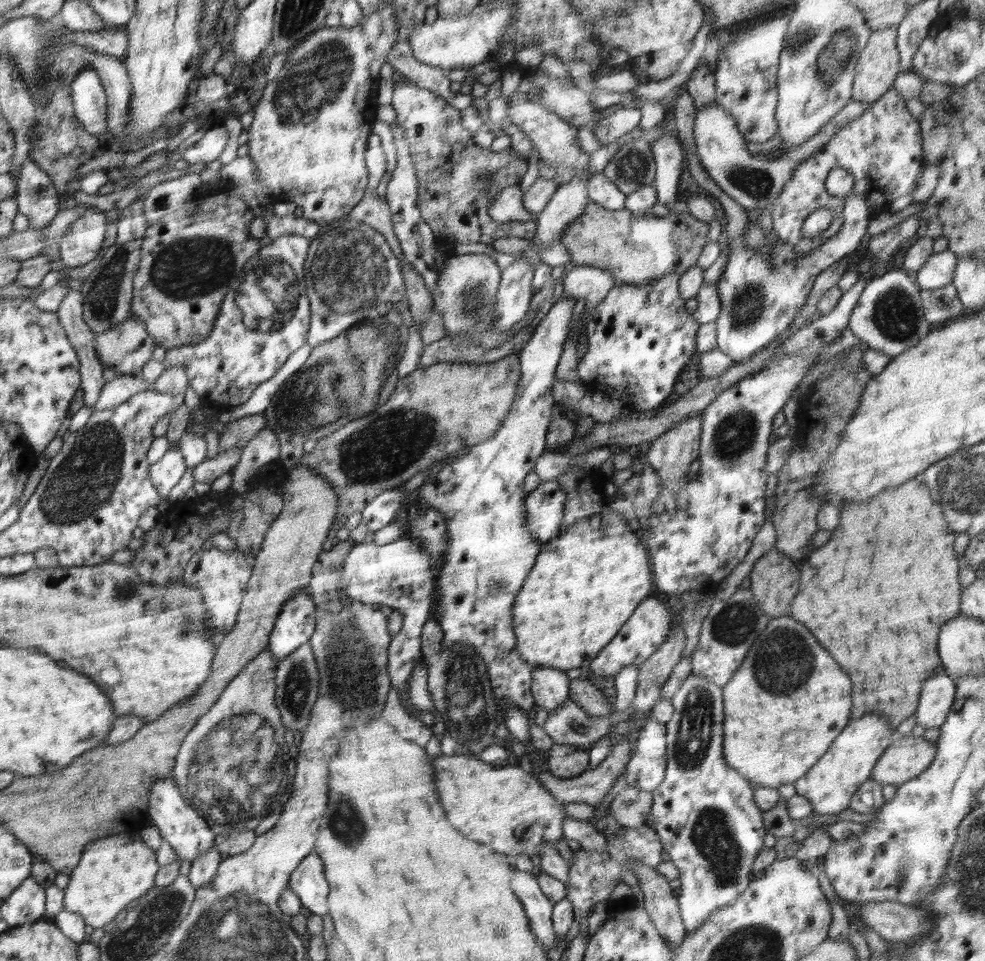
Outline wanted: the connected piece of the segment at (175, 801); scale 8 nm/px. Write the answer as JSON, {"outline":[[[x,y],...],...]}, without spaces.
{"outline":[[[172,771],[168,774],[168,778],[156,782],[155,786],[152,786],[148,798],[150,798],[148,806],[150,806],[151,821],[159,828],[161,838],[172,846],[180,863],[186,860],[192,864],[200,854],[208,852],[212,846],[215,846],[214,832],[204,822],[204,818],[200,818],[200,815],[196,814],[196,810],[192,810],[192,807],[184,802],[178,786],[172,780]]]}

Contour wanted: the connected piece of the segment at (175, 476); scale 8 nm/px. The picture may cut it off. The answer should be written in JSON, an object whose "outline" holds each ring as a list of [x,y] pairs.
{"outline":[[[175,447],[166,451],[160,460],[152,464],[150,480],[160,492],[160,495],[164,497],[164,500],[156,506],[160,511],[160,516],[163,516],[168,506],[170,506],[169,493],[179,483],[186,469],[183,455]]]}

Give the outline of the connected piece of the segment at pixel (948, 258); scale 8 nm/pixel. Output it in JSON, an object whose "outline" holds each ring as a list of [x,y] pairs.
{"outline":[[[950,250],[935,253],[924,262],[920,270],[912,274],[920,290],[934,290],[942,288],[954,280],[954,270],[958,264],[958,257]]]}

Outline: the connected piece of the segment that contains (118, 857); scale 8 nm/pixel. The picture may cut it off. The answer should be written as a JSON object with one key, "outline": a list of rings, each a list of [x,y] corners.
{"outline":[[[138,833],[133,836],[118,834],[90,844],[88,854],[84,854],[84,860],[79,864],[64,888],[63,907],[80,914],[86,925],[94,929],[104,928],[104,924],[112,922],[114,916],[128,906],[128,902],[155,888],[159,869],[155,851],[141,840]]]}

